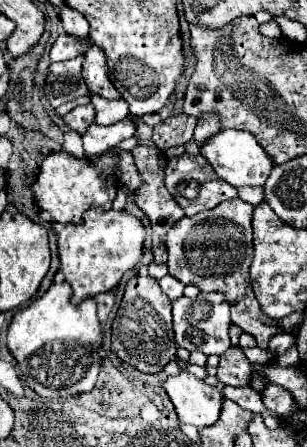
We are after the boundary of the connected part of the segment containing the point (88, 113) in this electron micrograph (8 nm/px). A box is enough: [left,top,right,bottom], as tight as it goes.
[63,103,95,133]

